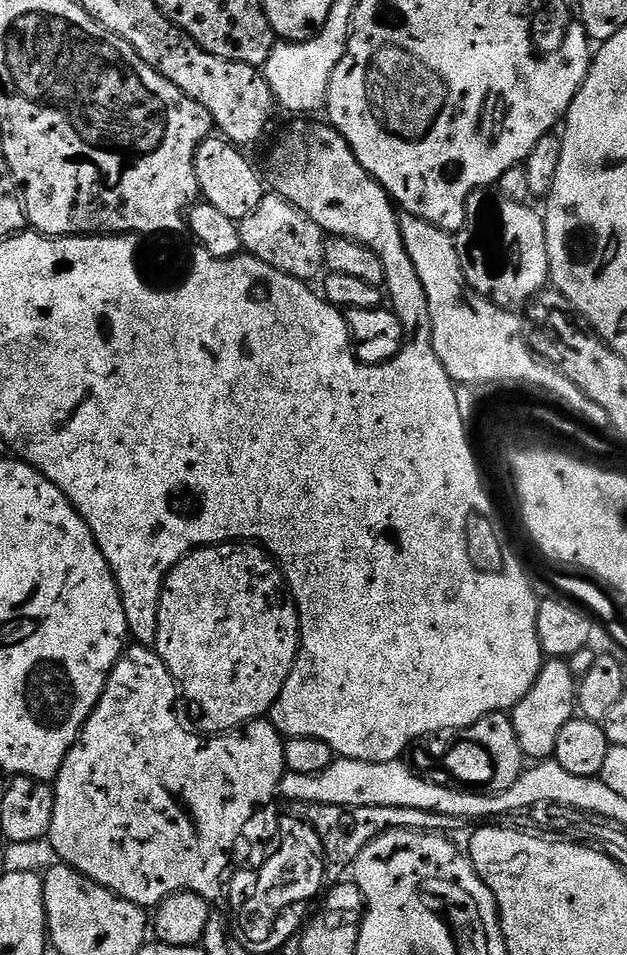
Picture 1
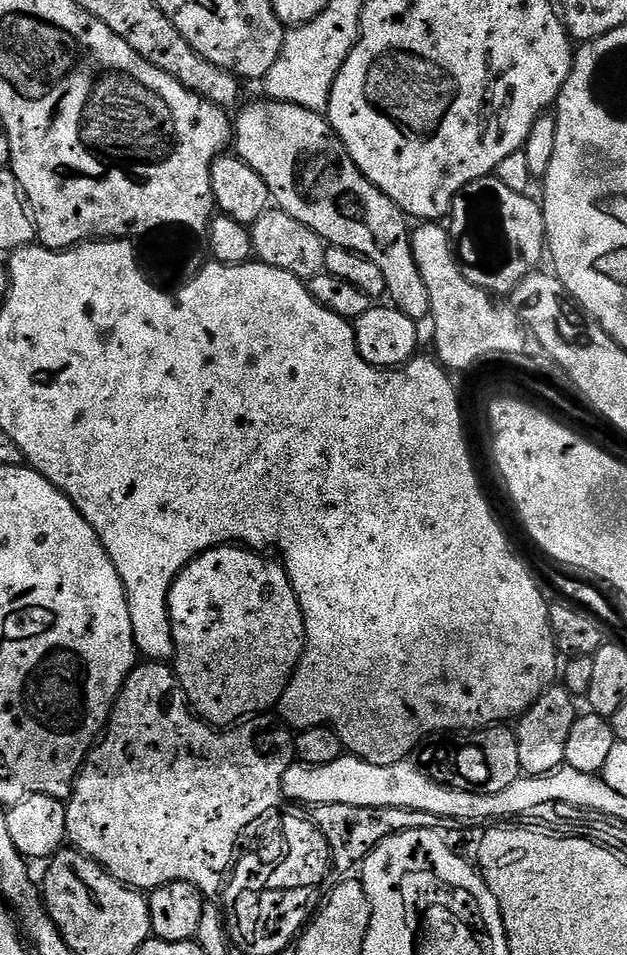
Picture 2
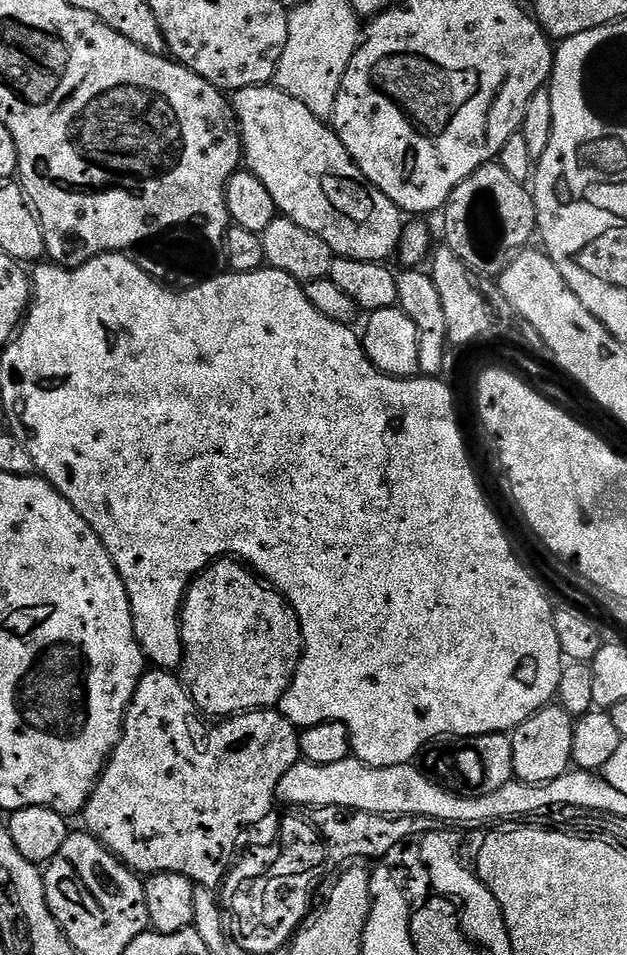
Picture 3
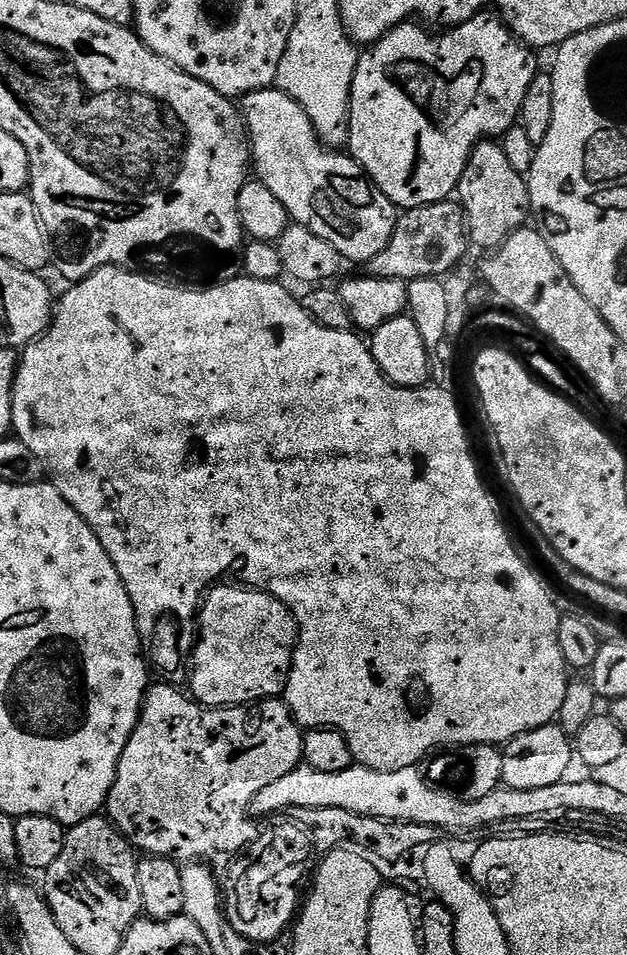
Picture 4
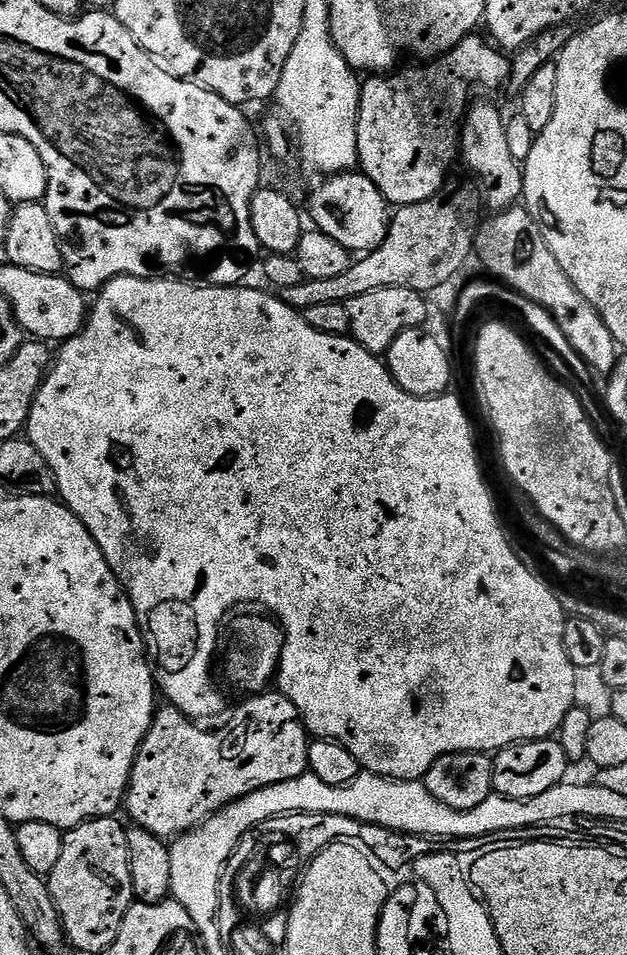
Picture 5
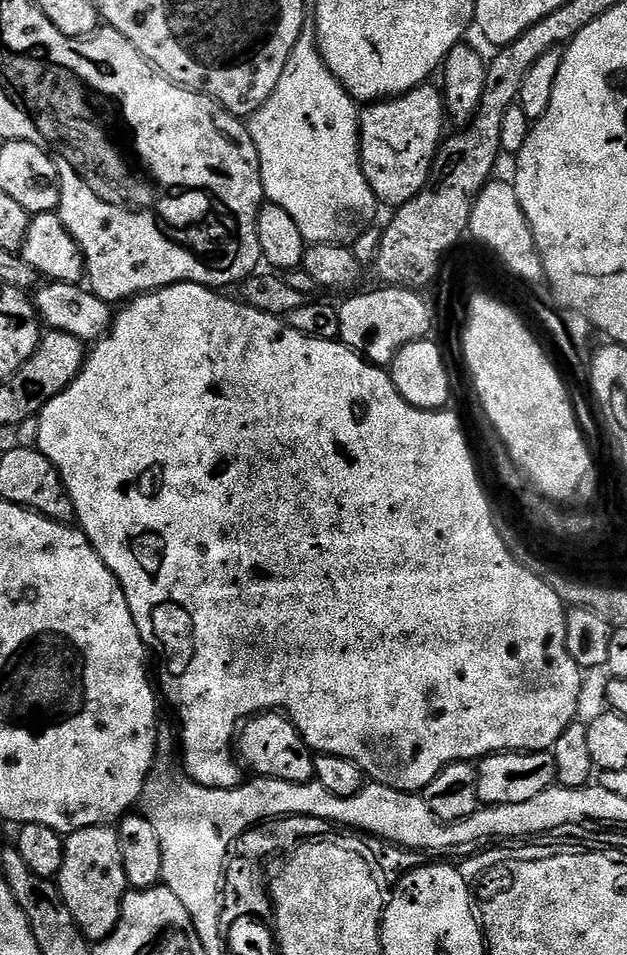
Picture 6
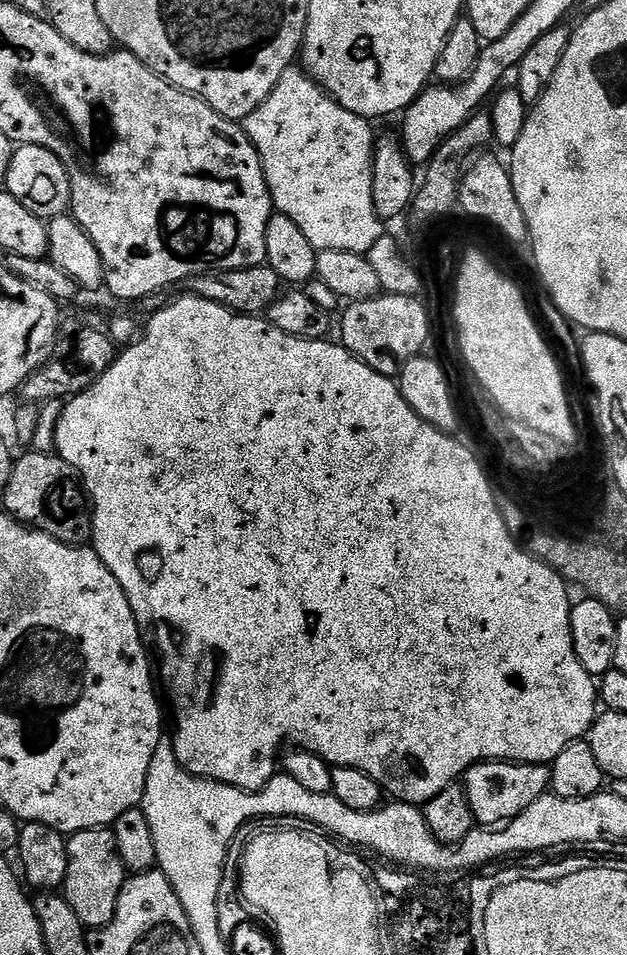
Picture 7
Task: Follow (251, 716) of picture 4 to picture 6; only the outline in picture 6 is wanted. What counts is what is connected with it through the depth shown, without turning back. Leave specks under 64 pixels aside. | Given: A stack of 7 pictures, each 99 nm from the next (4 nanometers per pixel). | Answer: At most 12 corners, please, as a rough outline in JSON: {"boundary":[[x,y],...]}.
{"boundary":[[279,710],[243,725],[238,756],[260,778],[306,784],[312,749]]}

